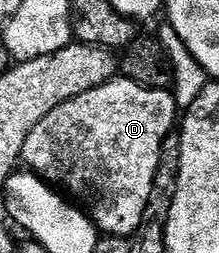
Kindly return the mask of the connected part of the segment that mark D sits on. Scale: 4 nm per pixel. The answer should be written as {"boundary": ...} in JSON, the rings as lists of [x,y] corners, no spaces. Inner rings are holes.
{"boundary":[[[117,75],[102,87],[94,87],[94,91],[86,91],[86,95],[78,95],[54,107],[54,111],[26,135],[22,161],[41,181],[57,190],[65,189],[69,198],[83,206],[101,234],[129,237],[137,233],[146,220],[162,143],[173,132],[175,121],[177,124],[178,106],[168,89],[147,89],[129,77]]]}

